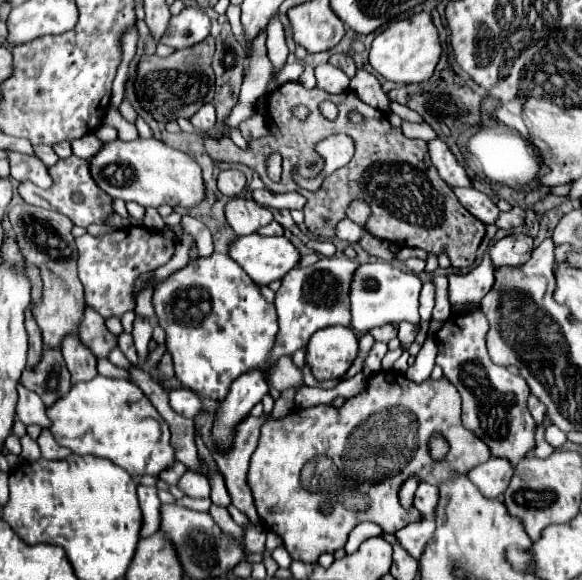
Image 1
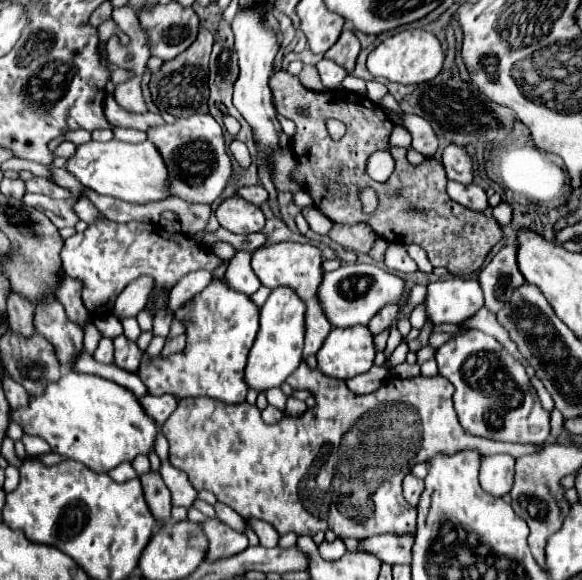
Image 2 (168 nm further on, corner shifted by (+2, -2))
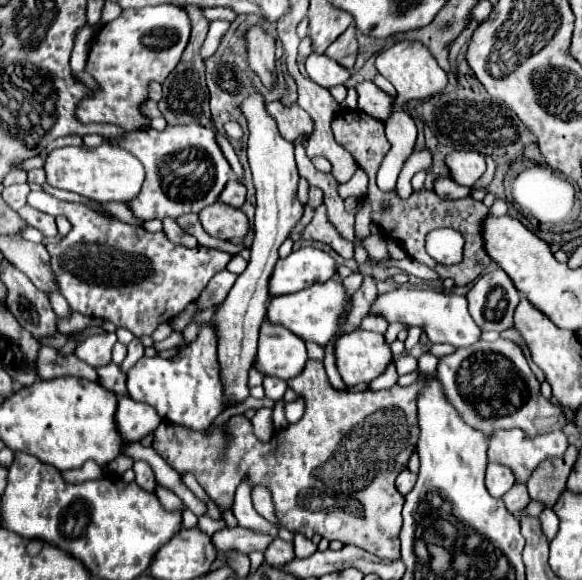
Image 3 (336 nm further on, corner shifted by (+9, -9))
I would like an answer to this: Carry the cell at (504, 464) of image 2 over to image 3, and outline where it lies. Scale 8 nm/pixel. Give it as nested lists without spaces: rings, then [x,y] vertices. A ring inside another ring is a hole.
[[[489,464],[485,484],[487,484],[487,490],[493,498],[501,498],[515,484],[515,474],[507,466]]]

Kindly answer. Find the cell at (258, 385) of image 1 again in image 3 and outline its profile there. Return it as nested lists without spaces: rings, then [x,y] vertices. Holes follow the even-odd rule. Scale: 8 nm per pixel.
[[[263,322],[255,368],[265,376],[275,374],[281,380],[289,380],[301,374],[307,360],[306,345],[301,338],[283,330],[283,326],[269,326],[269,322]]]

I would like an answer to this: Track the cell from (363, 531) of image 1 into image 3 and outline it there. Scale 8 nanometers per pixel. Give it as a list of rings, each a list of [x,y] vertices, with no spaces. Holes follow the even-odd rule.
[[[293,534],[293,544],[295,544],[295,556],[297,558],[307,558],[309,554],[313,554],[317,550],[317,546],[301,534]]]

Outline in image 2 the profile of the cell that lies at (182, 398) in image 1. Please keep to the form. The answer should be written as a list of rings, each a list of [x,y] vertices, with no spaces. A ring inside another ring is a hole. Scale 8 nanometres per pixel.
[[[146,395],[144,399],[140,399],[144,411],[148,411],[148,415],[152,415],[158,423],[158,427],[162,427],[166,423],[166,419],[174,413],[178,401],[174,395],[160,395],[160,397],[154,397],[154,395]]]

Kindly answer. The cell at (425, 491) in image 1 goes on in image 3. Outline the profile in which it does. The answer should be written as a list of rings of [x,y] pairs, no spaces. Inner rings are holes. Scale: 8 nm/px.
[[[405,468],[405,470],[399,474],[399,478],[397,478],[397,490],[405,496],[405,494],[409,494],[409,490],[413,490],[415,482],[417,482],[417,474],[415,474],[415,472],[409,472],[409,470]]]

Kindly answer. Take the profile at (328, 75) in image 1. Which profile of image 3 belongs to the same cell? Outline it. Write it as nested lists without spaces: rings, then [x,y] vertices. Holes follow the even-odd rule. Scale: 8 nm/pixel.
[[[311,54],[305,62],[305,68],[309,78],[325,88],[345,84],[351,78],[351,72],[347,68],[343,68],[339,62],[325,54]]]

